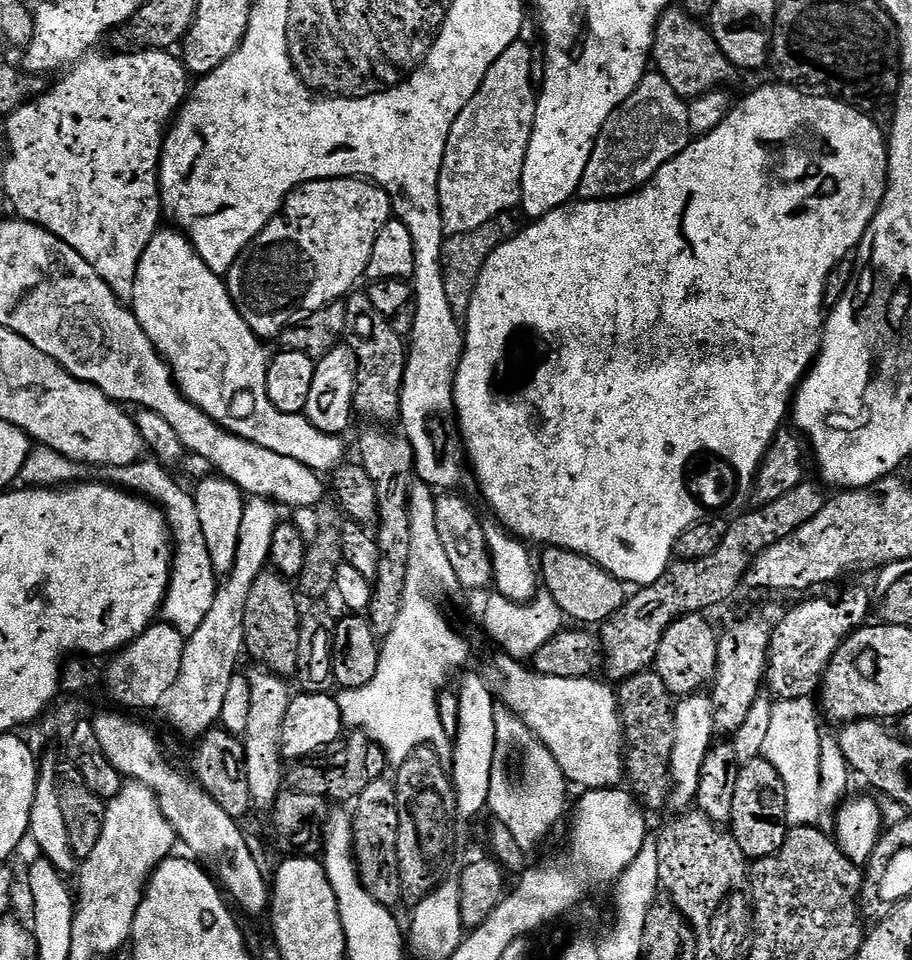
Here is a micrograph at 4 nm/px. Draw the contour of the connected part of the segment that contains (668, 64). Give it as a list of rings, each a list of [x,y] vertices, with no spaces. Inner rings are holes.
[[[673,6],[665,10],[656,23],[652,43],[652,60],[659,75],[674,86],[674,90],[685,98],[695,98],[725,87],[724,83],[734,73],[734,66],[718,46],[707,27],[697,26],[698,22],[683,7]]]

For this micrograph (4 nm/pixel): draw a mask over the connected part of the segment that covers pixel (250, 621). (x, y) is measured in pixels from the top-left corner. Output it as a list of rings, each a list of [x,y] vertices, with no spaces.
[[[266,570],[254,578],[254,586],[250,586],[250,595],[246,601],[246,622],[244,623],[244,646],[247,655],[261,660],[267,671],[276,675],[292,678],[298,666],[298,638],[302,611],[296,601],[297,589],[287,576],[281,576],[275,570]]]

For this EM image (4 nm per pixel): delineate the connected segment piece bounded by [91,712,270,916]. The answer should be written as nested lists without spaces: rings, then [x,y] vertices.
[[[104,712],[91,723],[106,758],[110,758],[114,765],[114,770],[118,770],[121,777],[144,784],[156,793],[162,814],[171,820],[179,843],[185,844],[197,861],[209,860],[216,867],[215,875],[226,892],[228,887],[227,895],[230,898],[232,895],[237,904],[235,907],[240,907],[252,916],[260,916],[263,912],[265,915],[270,908],[270,880],[254,862],[254,855],[247,845],[245,829],[239,828],[241,825],[238,820],[226,814],[198,783],[175,772],[160,753],[160,744],[156,741],[155,734],[150,729],[143,728],[138,721],[131,720],[128,716],[119,716],[116,712]]]

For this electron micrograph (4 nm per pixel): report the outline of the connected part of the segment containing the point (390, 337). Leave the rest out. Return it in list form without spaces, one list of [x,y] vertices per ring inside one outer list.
[[[356,290],[347,297],[346,330],[343,343],[348,345],[360,363],[356,385],[355,411],[380,426],[392,426],[400,419],[400,391],[408,369],[408,348],[405,337],[394,334],[391,323],[370,302],[367,291]]]

